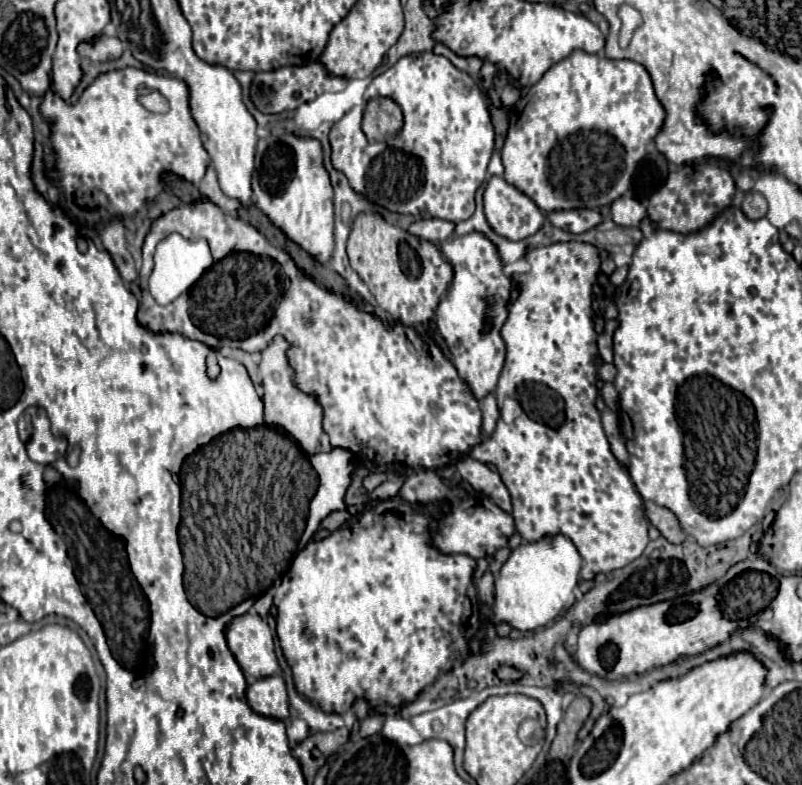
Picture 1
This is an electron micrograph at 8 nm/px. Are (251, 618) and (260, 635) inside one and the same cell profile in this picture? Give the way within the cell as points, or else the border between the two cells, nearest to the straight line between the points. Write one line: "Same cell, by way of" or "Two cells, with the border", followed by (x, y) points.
Same cell, by way of (260, 627)

